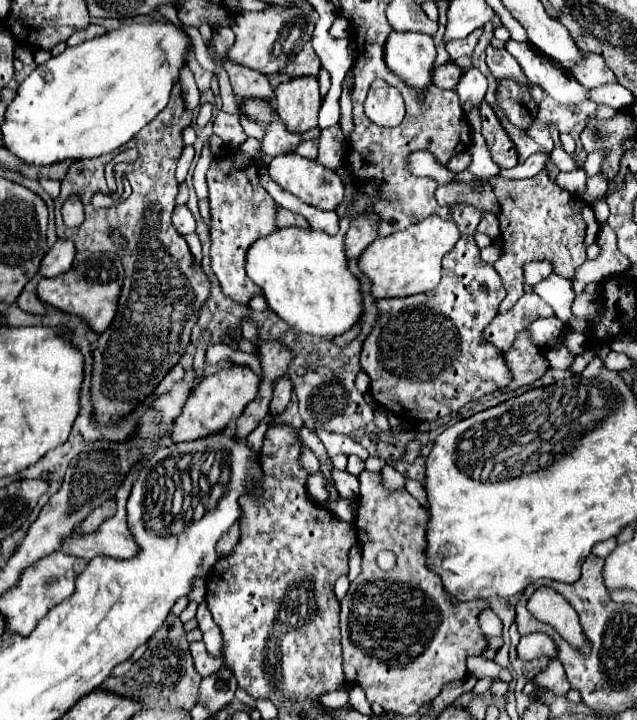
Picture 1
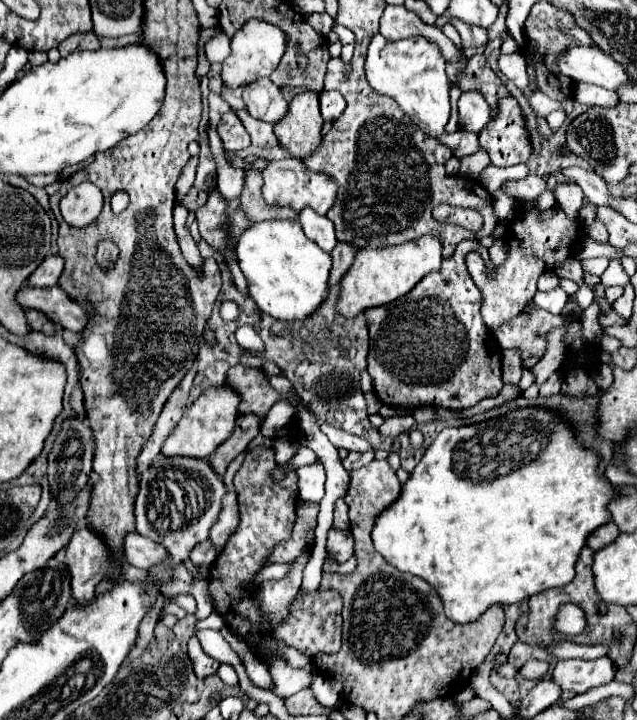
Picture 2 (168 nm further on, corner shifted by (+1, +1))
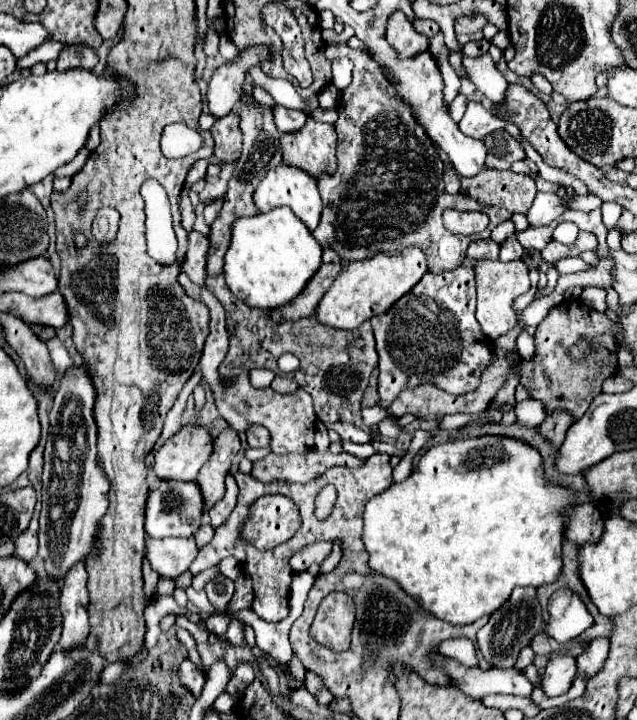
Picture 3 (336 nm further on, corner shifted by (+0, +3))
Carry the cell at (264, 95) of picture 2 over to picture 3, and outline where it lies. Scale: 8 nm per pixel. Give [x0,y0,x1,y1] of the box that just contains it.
[273,105,307,133]

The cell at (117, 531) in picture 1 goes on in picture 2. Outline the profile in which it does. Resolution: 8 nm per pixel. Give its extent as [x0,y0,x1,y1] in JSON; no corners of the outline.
[122,531,166,569]

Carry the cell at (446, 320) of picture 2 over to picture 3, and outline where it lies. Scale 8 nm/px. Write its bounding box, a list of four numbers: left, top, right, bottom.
[371,241,499,409]

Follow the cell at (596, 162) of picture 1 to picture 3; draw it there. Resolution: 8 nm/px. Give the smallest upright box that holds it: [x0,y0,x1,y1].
[553,221,579,245]

